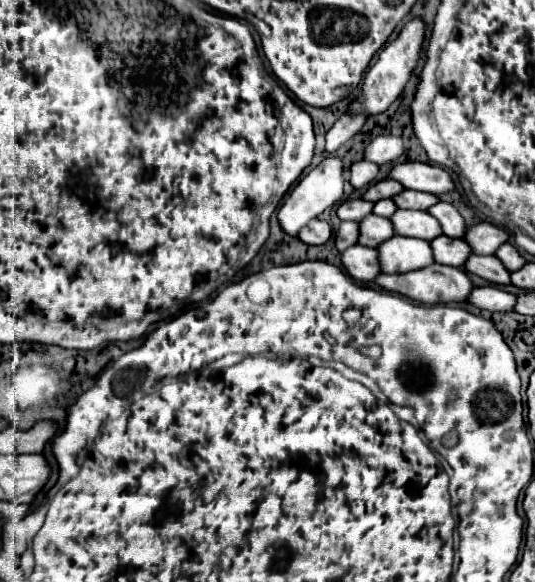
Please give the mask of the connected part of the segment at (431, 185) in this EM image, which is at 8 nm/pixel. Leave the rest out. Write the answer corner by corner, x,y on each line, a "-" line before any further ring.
405,162
397,164
391,172
389,178
401,182
409,190
421,190
429,194
445,194
455,190
453,178
439,166
429,166
423,162

